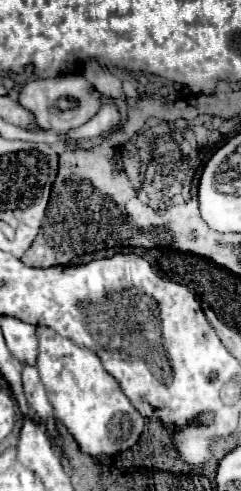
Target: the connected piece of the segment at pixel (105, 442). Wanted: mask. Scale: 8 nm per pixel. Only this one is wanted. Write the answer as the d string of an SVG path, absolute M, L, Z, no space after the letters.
M47 326L37 328L39 356L37 370L45 386L47 398L53 404L55 416L63 422L81 450L89 456L119 454L137 444L145 420L129 398L121 392L117 380L103 368L103 362L91 350L59 336Z

